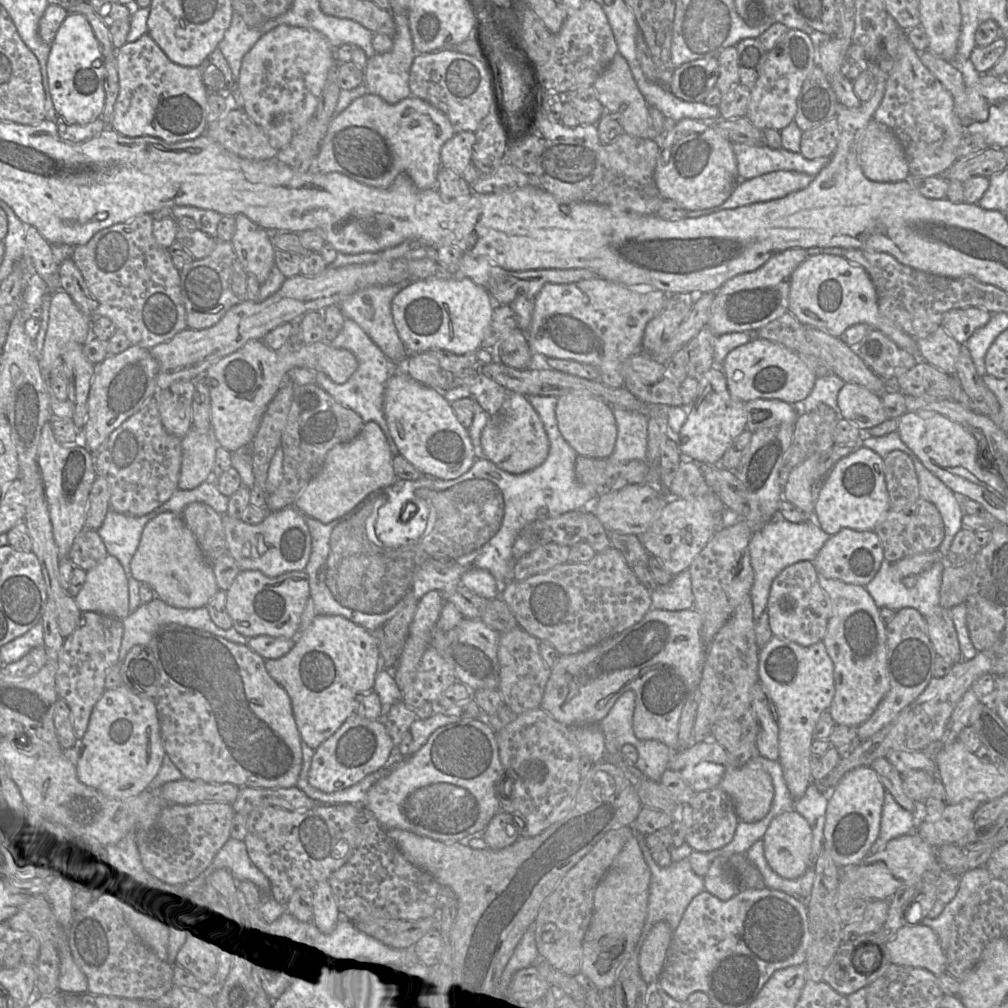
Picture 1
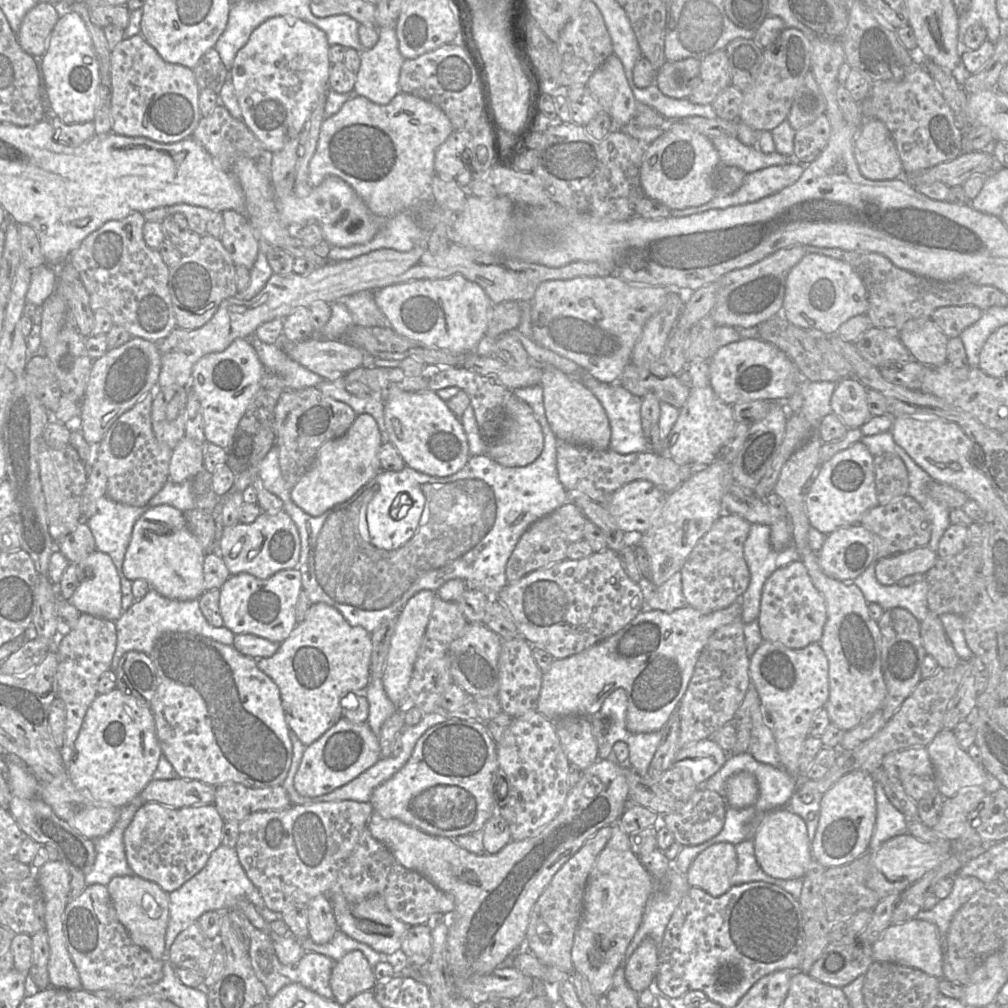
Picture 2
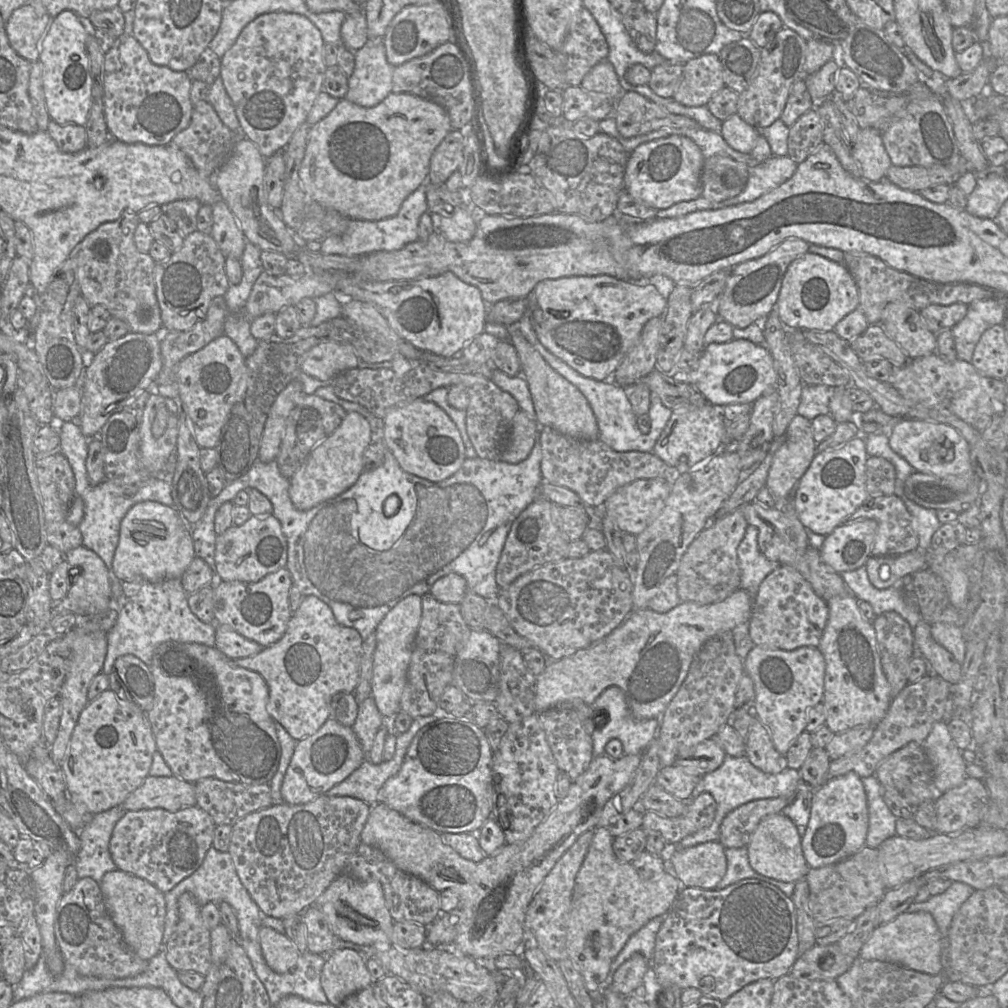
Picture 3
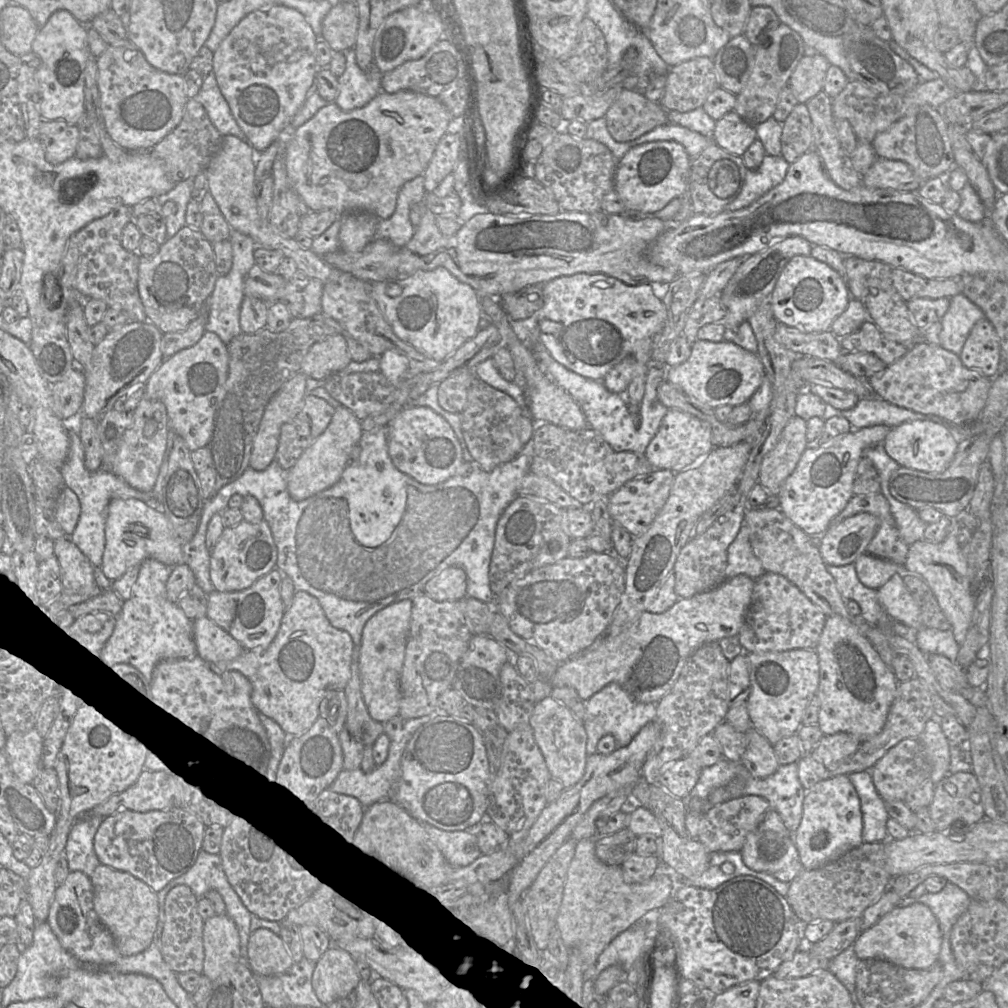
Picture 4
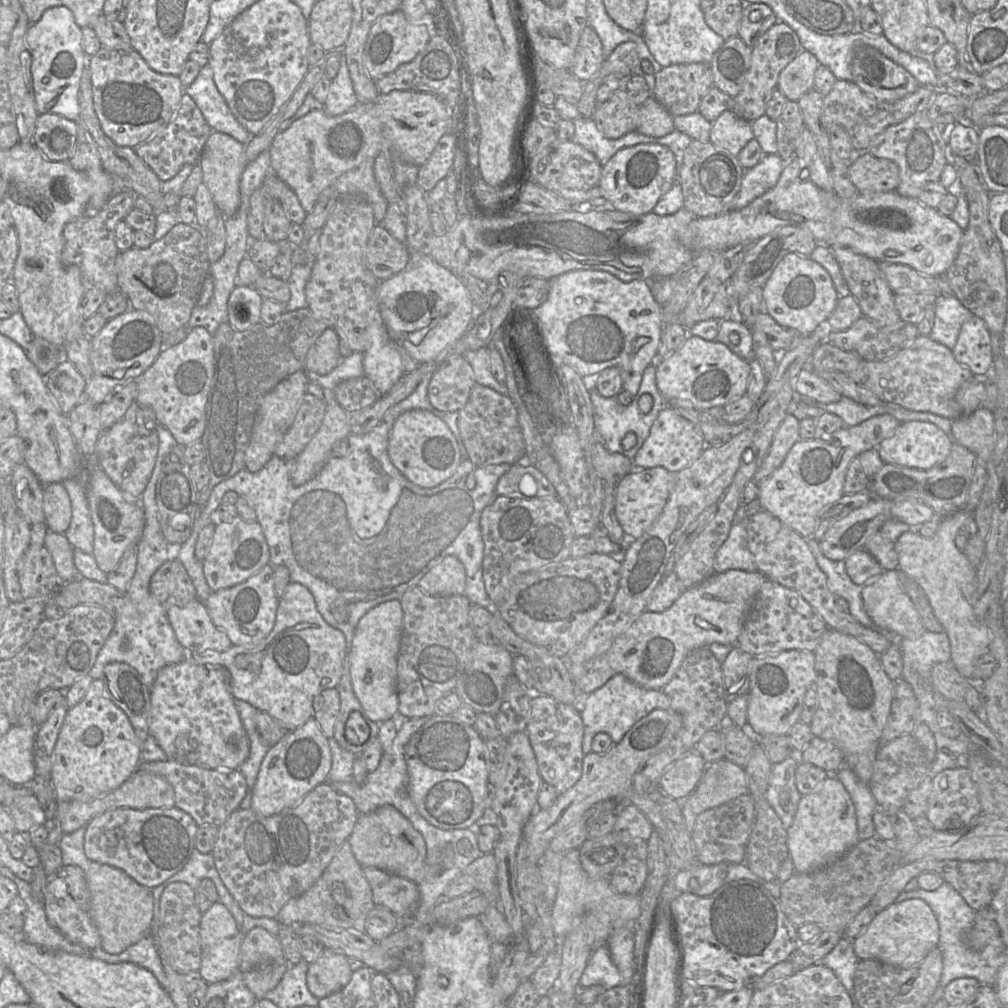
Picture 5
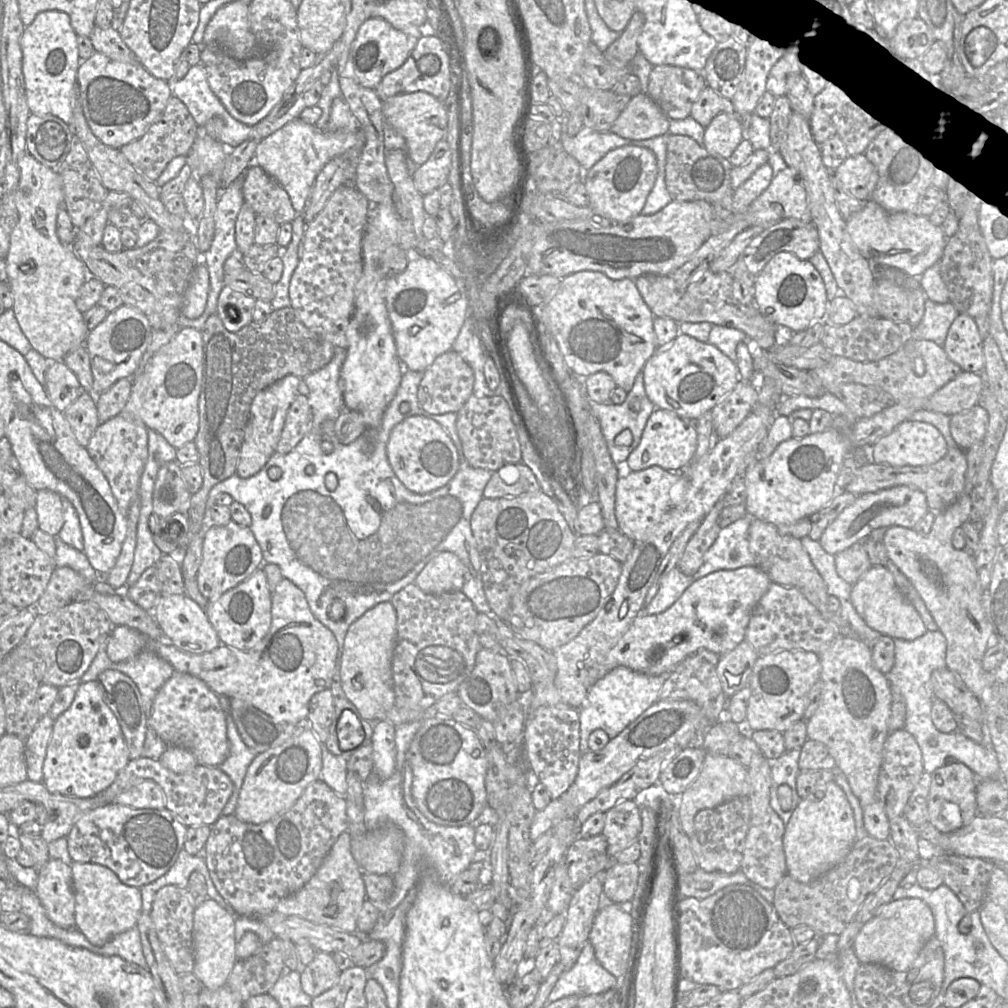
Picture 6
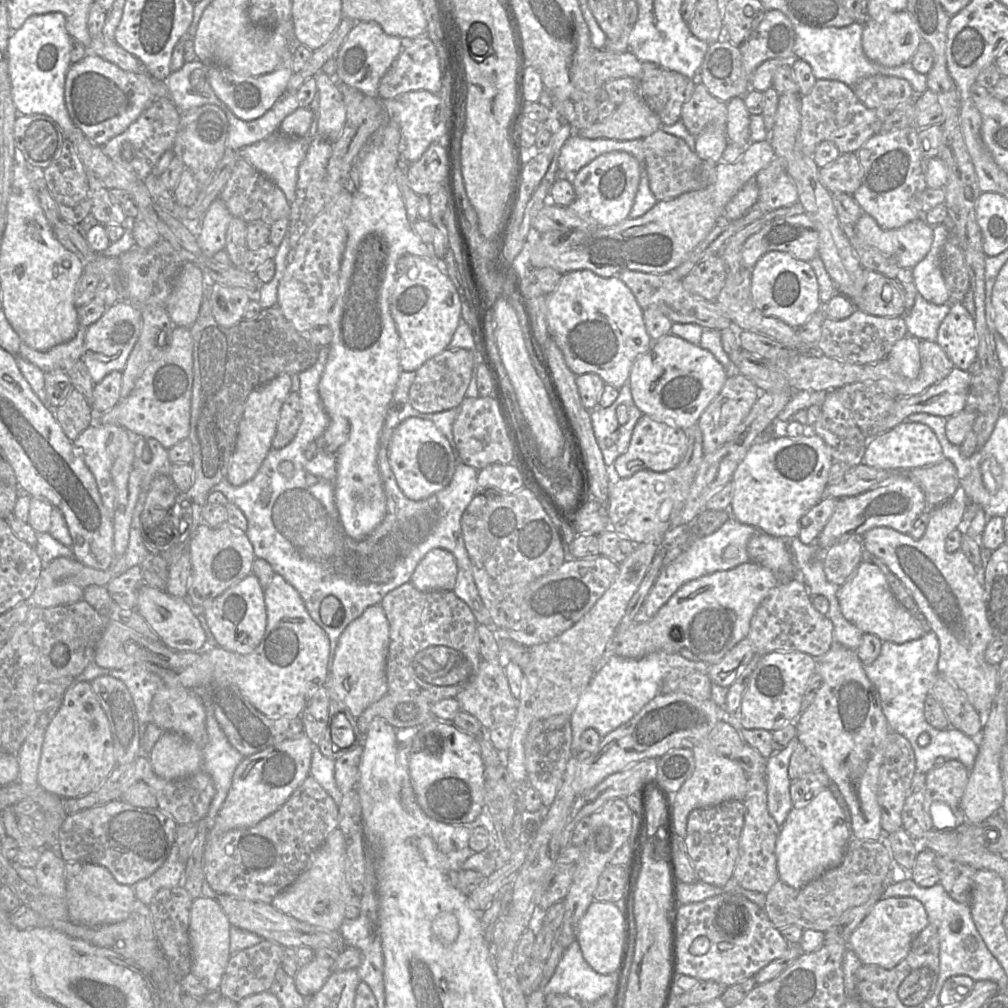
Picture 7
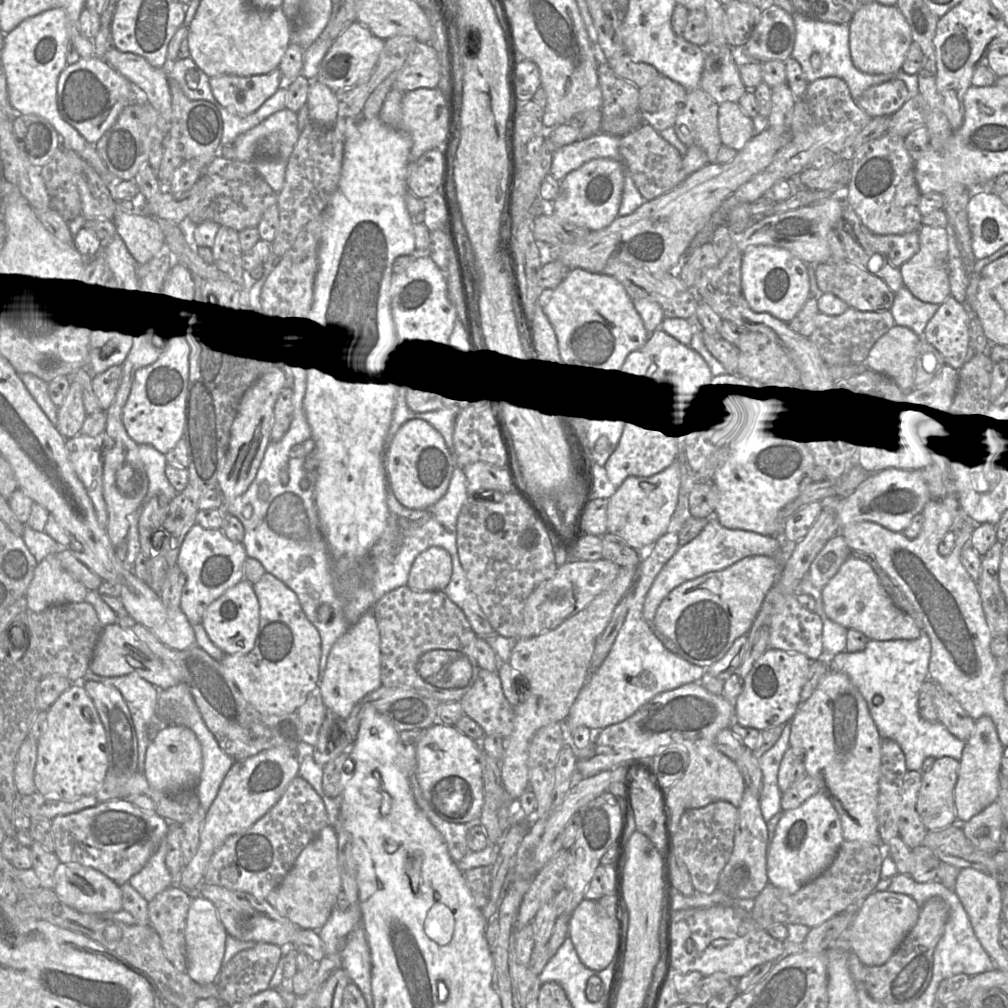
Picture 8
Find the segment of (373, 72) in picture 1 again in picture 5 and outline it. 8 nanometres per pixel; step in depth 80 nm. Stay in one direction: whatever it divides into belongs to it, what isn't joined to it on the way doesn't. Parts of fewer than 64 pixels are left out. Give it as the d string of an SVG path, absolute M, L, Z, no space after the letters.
M345 58L341 59L340 68L331 80L325 103L322 105L329 116L338 116L356 107L358 99L353 89Z

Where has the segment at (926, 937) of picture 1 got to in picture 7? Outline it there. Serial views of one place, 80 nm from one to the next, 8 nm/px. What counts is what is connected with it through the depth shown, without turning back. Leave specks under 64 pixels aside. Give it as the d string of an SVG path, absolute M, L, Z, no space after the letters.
M882 897L848 938L848 949L855 952L862 965L894 968L908 954L912 941L928 925L923 904L911 897Z

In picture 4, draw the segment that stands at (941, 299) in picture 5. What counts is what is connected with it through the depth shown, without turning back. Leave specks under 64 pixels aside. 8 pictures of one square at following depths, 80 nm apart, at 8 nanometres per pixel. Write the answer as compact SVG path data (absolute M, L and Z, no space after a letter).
M963 294L953 296L949 301L949 308L940 320L942 325L939 334L940 346L959 356L971 329L978 321L985 319L985 315L977 305L972 303Z

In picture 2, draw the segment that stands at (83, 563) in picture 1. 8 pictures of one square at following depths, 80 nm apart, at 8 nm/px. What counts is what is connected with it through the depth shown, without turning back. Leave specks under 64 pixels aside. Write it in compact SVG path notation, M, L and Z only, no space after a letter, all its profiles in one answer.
M81 522L72 532L56 542L60 551L72 564L78 564L90 553L96 551L95 539L85 522Z

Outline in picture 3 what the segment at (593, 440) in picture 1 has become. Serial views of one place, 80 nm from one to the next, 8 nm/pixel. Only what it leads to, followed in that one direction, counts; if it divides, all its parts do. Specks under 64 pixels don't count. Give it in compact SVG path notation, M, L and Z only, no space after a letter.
M519 321L506 327L510 343L515 347L521 363L522 371L517 376L523 376L528 383L538 424L551 427L574 439L597 439L599 436L597 421L585 396L545 361L522 334Z

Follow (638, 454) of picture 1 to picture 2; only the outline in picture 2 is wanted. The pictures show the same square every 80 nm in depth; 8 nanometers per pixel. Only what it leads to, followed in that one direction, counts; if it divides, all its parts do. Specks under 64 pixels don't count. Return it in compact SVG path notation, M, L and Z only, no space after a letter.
M584 372L580 381L599 400L609 420L611 438L609 449L618 454L638 452L653 452L653 447L644 436L641 424L641 398L631 394L618 381L617 383L603 383Z

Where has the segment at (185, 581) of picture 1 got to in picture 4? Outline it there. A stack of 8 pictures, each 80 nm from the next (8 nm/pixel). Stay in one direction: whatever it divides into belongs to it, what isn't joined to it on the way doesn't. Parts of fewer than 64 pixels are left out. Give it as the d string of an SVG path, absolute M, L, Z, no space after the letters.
M135 498L112 499L106 513L101 571L113 581L146 559L155 559L169 566L184 563L183 545L174 538L172 525L160 509Z

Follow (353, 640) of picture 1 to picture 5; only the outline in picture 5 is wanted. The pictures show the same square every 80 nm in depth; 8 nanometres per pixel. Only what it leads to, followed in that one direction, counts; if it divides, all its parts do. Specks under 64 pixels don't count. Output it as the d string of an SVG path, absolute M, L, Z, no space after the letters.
M290 582L284 594L279 598L276 621L269 635L255 645L235 646L227 650L207 651L203 653L188 652L185 659L200 665L225 667L230 674L230 690L236 700L242 700L264 711L276 721L294 731L313 719L313 700L321 692L337 688L343 673L344 661L348 656L345 635L330 626L319 613L312 593L303 585Z

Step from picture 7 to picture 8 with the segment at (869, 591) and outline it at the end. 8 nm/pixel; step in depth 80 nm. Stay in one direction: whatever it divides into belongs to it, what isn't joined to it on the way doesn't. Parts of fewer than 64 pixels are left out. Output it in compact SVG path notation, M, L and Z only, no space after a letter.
M852 556L821 589L821 602L828 619L863 633L869 640L915 640L922 634L913 619L894 605L871 565Z

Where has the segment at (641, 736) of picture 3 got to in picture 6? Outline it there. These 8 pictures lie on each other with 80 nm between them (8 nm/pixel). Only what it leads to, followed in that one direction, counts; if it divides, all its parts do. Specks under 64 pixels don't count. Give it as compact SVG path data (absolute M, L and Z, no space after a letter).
M618 666L597 680L590 687L580 708L577 709L580 721L581 754L589 751L588 738L594 730L601 729L612 739L658 701L660 690L669 675L670 672L661 675L646 675Z

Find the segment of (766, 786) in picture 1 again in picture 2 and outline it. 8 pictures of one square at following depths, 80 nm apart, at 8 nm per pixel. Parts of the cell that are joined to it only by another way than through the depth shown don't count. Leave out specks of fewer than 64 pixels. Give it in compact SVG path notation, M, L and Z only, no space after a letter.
M743 771L730 777L726 783L726 800L730 807L747 808L754 806L759 794L756 777Z

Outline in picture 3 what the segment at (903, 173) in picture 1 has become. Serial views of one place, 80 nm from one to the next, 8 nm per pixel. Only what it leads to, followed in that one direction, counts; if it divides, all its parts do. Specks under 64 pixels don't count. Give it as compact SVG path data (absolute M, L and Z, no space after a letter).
M876 128L860 131L852 145L852 156L862 170L863 179L873 182L885 180L888 169L893 165L884 147L882 132Z

